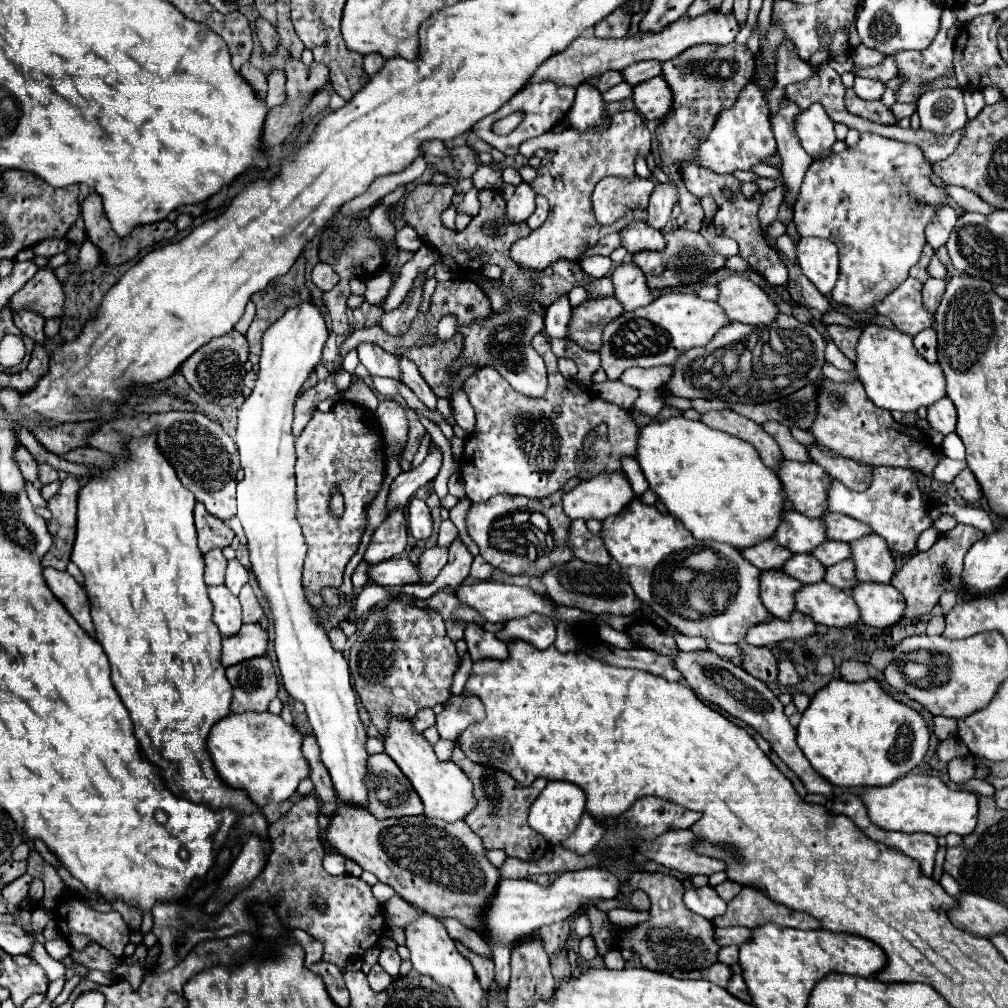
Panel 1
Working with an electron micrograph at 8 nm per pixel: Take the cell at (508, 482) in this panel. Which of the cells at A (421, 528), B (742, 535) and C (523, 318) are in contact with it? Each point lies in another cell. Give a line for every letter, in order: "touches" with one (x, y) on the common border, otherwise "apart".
A: apart
B: touches (636, 443)
C: touches (511, 385)

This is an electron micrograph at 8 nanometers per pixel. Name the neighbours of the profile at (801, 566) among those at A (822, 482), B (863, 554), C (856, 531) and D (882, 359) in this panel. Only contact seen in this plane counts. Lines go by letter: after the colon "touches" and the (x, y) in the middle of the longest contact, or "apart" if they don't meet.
A: apart
B: apart
C: apart
D: apart

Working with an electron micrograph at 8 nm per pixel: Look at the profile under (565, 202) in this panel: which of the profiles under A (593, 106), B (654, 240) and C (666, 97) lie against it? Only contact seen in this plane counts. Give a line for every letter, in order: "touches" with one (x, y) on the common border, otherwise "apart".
A: touches (583, 131)
B: touches (631, 221)
C: touches (639, 114)

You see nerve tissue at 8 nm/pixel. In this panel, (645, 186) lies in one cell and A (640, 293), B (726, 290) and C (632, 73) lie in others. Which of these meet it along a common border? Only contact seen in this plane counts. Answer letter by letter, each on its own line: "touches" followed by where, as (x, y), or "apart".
A: apart
B: apart
C: apart

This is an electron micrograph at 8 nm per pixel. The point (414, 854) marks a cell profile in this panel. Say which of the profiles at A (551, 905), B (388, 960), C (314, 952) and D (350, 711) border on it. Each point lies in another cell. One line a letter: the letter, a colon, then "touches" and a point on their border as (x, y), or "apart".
A: touches (488, 902)
B: apart
C: apart
D: touches (352, 805)

